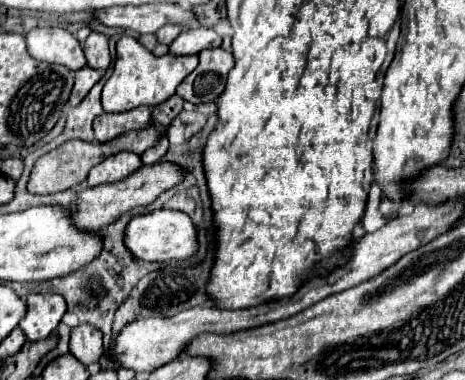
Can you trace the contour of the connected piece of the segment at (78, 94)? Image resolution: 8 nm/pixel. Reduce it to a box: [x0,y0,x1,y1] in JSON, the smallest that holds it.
[69,66,105,106]

